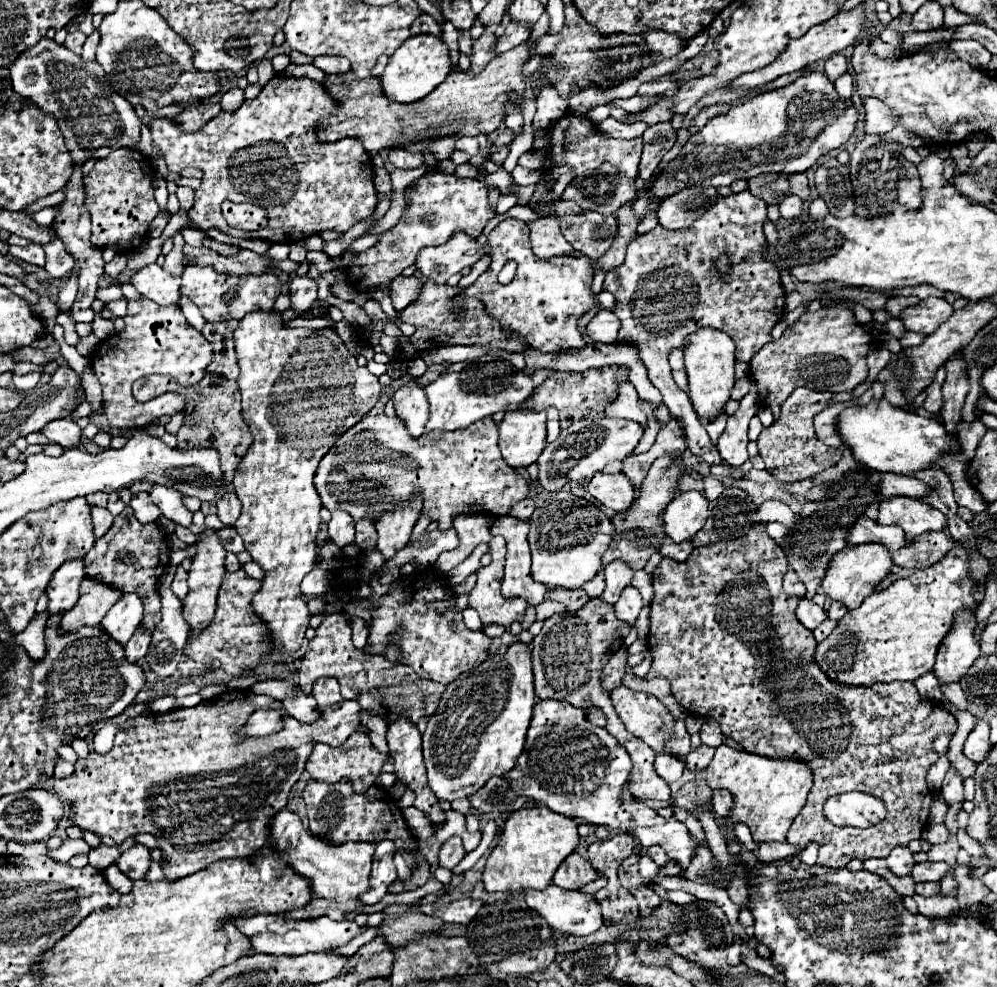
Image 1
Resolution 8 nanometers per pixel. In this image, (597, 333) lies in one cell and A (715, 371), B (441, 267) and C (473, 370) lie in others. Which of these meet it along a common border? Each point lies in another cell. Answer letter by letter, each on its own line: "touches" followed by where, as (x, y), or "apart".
A: apart
B: apart
C: apart

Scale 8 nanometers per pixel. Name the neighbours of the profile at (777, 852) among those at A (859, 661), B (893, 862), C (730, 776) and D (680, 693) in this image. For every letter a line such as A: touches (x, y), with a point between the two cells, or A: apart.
A: apart
B: apart
C: touches (771, 841)
D: touches (793, 844)

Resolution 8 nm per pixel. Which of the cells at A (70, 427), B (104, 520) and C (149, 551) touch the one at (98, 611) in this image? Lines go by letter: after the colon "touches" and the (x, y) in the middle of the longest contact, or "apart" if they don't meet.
A: apart
B: apart
C: touches (105, 583)

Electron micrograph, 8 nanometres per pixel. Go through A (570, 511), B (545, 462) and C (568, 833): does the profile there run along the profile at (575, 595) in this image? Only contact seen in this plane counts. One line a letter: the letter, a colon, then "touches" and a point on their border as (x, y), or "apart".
A: touches (565, 587)
B: apart
C: apart

